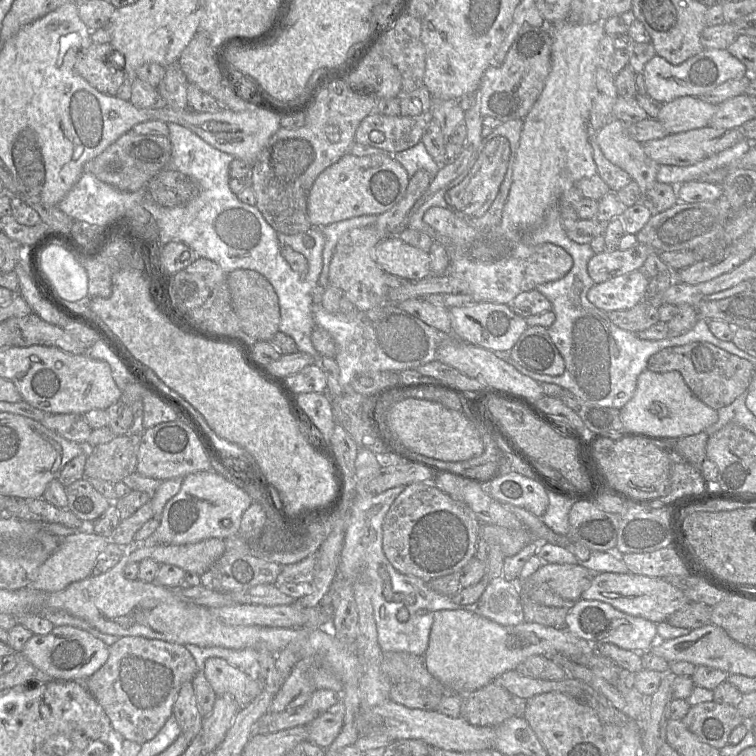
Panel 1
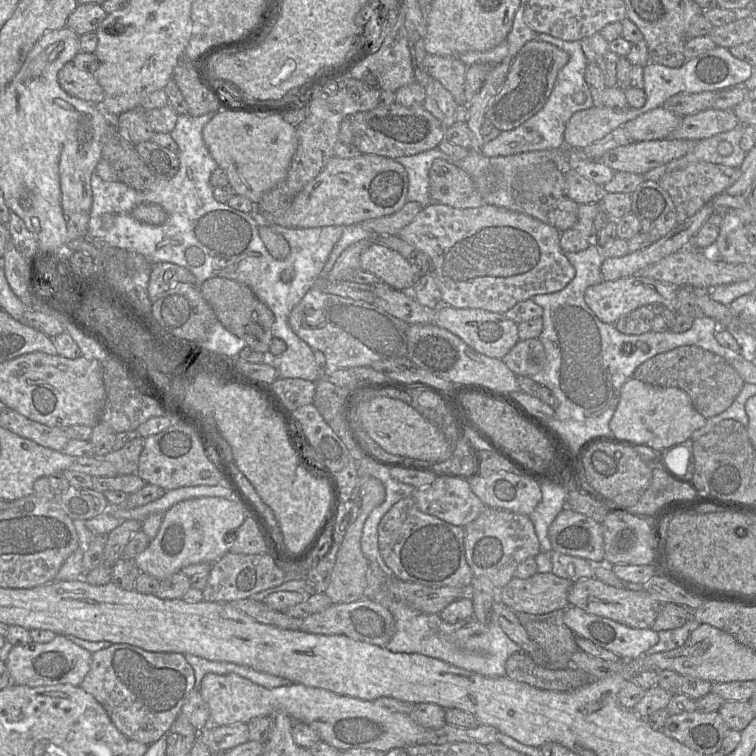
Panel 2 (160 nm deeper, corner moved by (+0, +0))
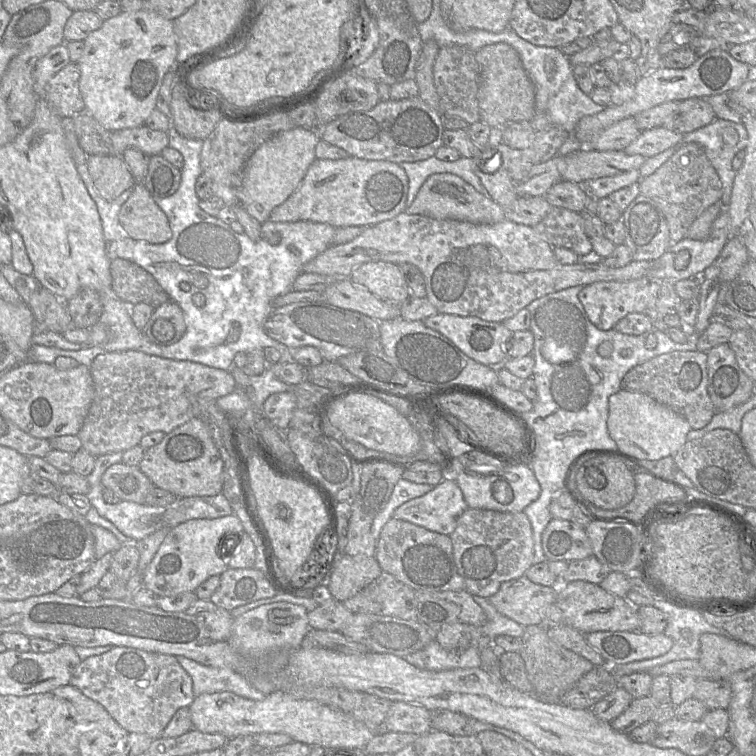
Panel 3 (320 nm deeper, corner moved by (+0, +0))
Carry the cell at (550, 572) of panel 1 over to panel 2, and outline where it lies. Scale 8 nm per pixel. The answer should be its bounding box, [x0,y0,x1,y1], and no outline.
[498,573,572,614]

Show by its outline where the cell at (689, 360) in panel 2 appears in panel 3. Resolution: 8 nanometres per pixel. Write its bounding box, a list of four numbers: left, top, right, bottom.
[621,350,716,430]

